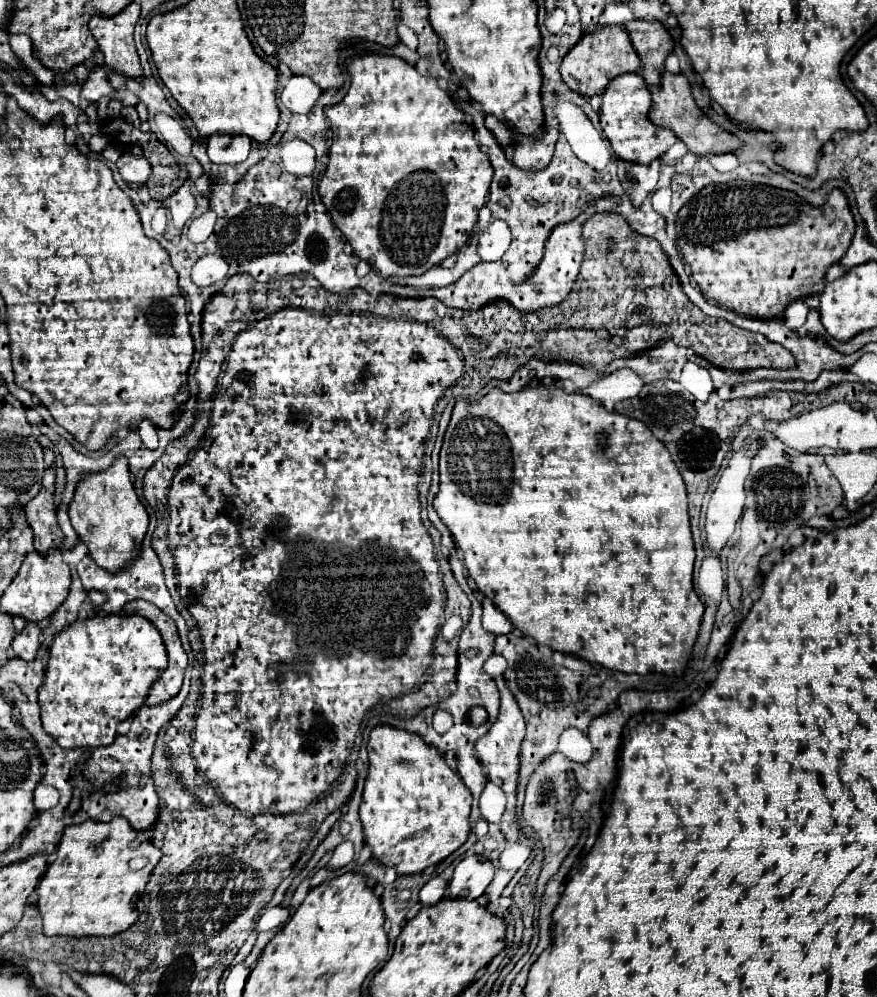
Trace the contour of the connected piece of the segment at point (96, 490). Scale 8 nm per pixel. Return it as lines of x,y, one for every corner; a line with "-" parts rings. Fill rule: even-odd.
118,457
108,471
86,475
78,483
70,503
70,521
80,541
86,543
90,557
110,573
122,571
122,567
128,567
140,555
148,529
148,513
130,481
126,457

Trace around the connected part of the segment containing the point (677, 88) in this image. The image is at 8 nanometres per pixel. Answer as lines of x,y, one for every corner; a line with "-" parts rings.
664,71
662,81
660,81
660,91
652,95
652,107
648,111
648,119
658,125
658,127
666,127
672,129
676,133
676,137
680,141
686,143
686,147
698,155
698,157
706,157
710,153
718,155
718,153
730,153
736,151
740,147
740,139
728,131
724,131
722,127
718,127
716,123
712,123
694,103
692,93
690,93
690,83
688,79
678,73
672,75
668,71

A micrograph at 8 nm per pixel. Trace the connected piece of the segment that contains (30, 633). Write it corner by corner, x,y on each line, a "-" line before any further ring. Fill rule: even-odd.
28,623
20,635
12,641
12,651
18,659
32,661
40,647
40,627
36,623

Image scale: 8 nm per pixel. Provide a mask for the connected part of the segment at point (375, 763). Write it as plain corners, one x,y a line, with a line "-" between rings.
380,725
370,733
368,757
370,769
360,805
360,821
364,827
366,845
380,865
396,867
398,875
422,873
424,869
444,861
462,843
466,843
472,831
468,821
472,795
458,773
446,765
444,757
434,747
426,747
426,743
422,743
422,739
414,733
398,731
390,725

